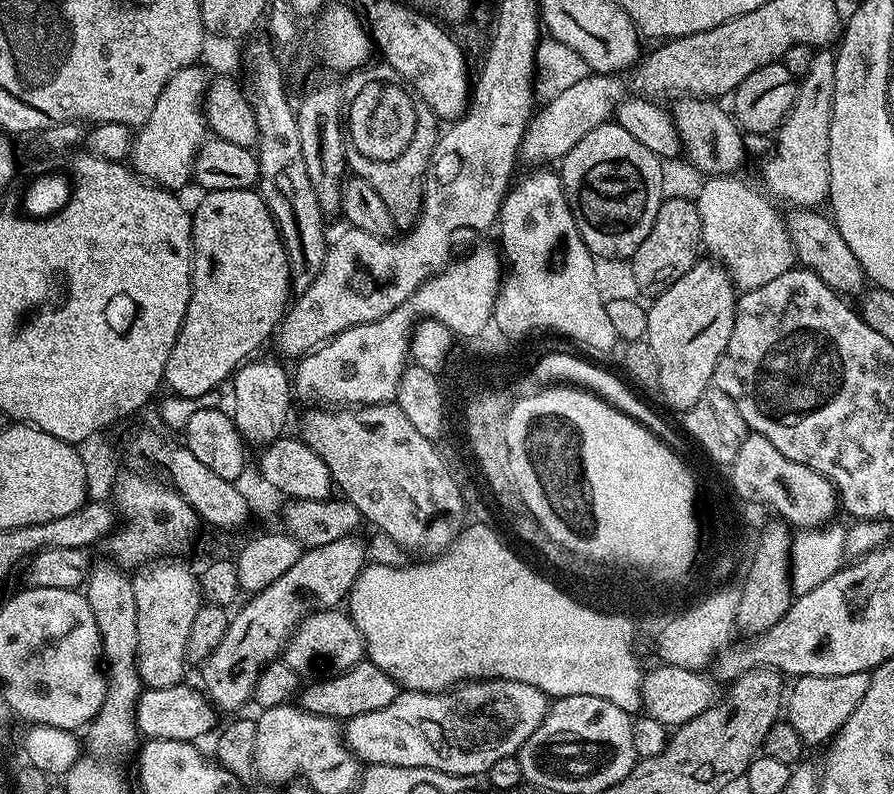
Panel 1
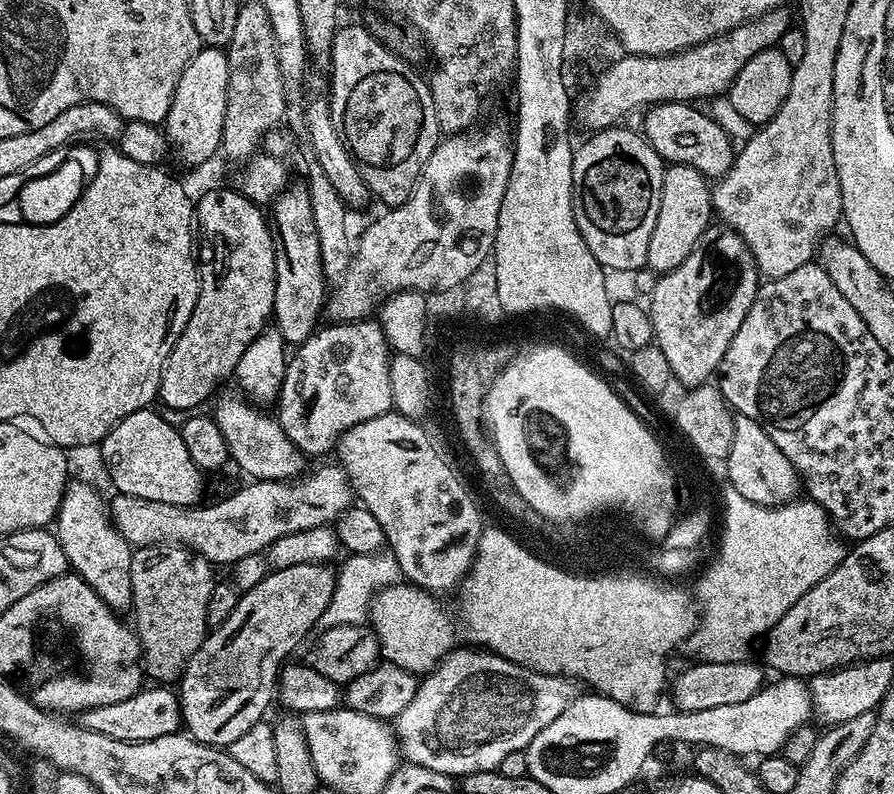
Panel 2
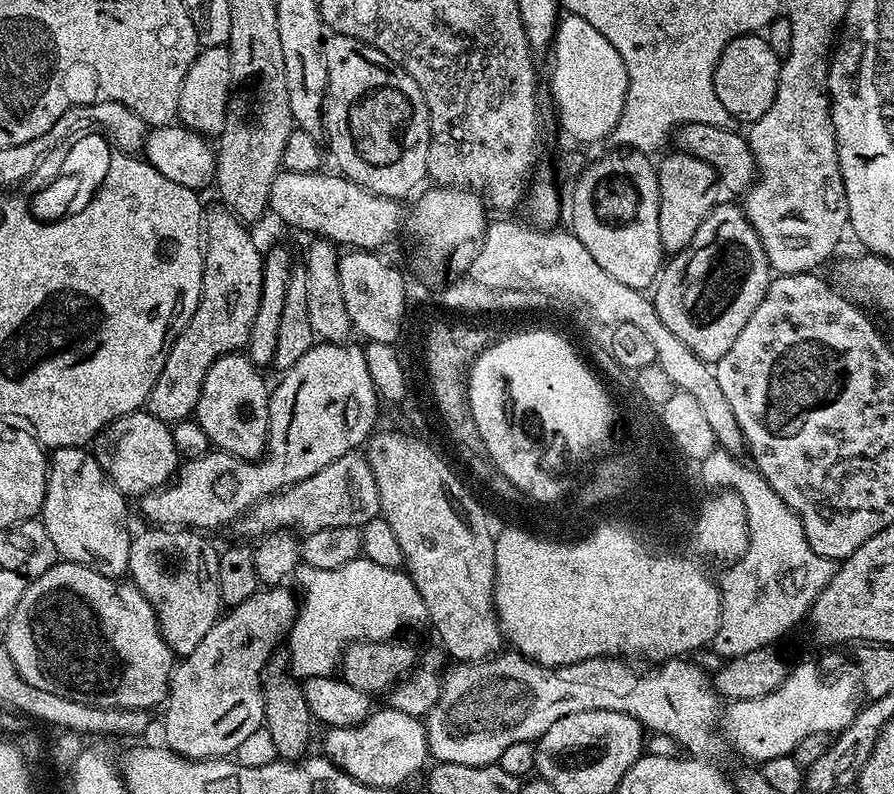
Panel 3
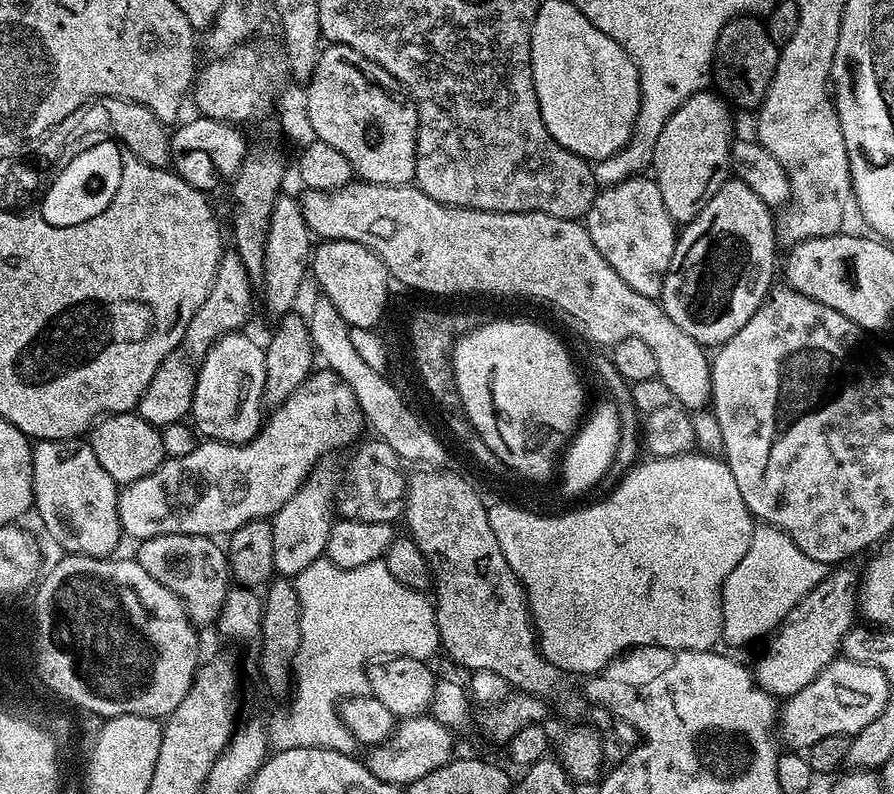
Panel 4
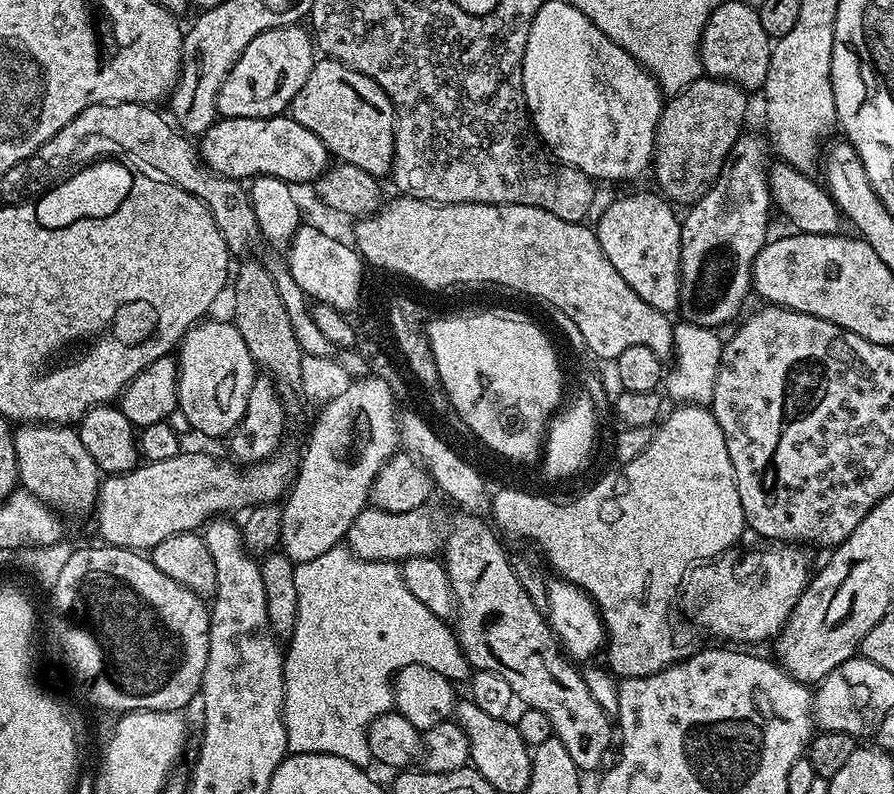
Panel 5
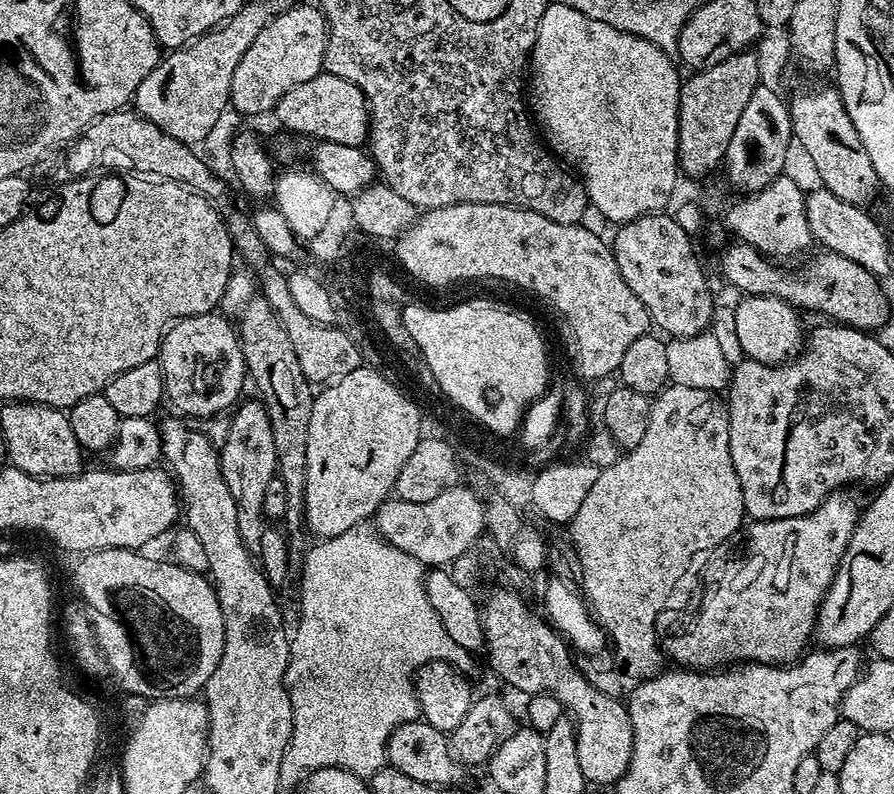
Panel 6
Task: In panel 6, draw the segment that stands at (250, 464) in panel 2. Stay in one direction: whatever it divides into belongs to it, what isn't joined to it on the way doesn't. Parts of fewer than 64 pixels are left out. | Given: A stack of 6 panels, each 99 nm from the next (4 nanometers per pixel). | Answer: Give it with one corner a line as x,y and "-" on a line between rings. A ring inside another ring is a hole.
219,311
177,320
160,341
158,359
164,375
167,403
172,403
177,413
185,412
180,413
185,417
219,417
241,399
244,380
246,384
246,369
240,338
233,321

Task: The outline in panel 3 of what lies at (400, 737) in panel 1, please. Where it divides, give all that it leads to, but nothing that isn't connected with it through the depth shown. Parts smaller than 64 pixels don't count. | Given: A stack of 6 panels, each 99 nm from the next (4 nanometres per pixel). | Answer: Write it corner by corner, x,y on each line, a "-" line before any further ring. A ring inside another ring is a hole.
508,650
503,654
497,654
487,660
478,660
475,662
460,662
452,668
443,677
440,685
440,697
438,702
429,710
426,719
424,720
424,729
428,735
428,751
433,761
445,764
446,762
454,762
462,766
482,766
483,764
497,763
502,754
502,750
506,750
506,746
514,746
514,742
537,741
540,735
546,730
550,730
550,726
554,726
554,722
558,722
558,718
566,718
566,714
578,714
582,710
598,710
605,708
606,710
614,710
615,712
627,712
628,715
633,716
635,720
640,721
641,725
649,733
660,733
668,735
676,740
681,749
696,752
699,748
708,748
712,744
712,739
716,736
716,728
718,732
718,721
722,716
722,700
718,695
713,681
699,668
696,664
691,664
691,659
677,658
675,660
663,661
653,672
648,672
645,676
635,676
632,673
631,663
625,662
620,658
601,658
599,660
584,660
580,664
567,664
564,668
548,668
544,664
538,664
534,660
529,660
528,657
520,655
515,650

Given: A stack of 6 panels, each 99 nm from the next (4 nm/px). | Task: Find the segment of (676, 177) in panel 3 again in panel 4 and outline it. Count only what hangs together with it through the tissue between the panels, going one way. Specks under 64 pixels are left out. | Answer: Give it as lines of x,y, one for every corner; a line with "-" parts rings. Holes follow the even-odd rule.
715,91
694,94
666,118
662,134
658,134
658,142
654,142
650,176
656,181
658,190
662,190
666,214
670,214
677,226
690,223
729,179
734,143
731,111
729,101

